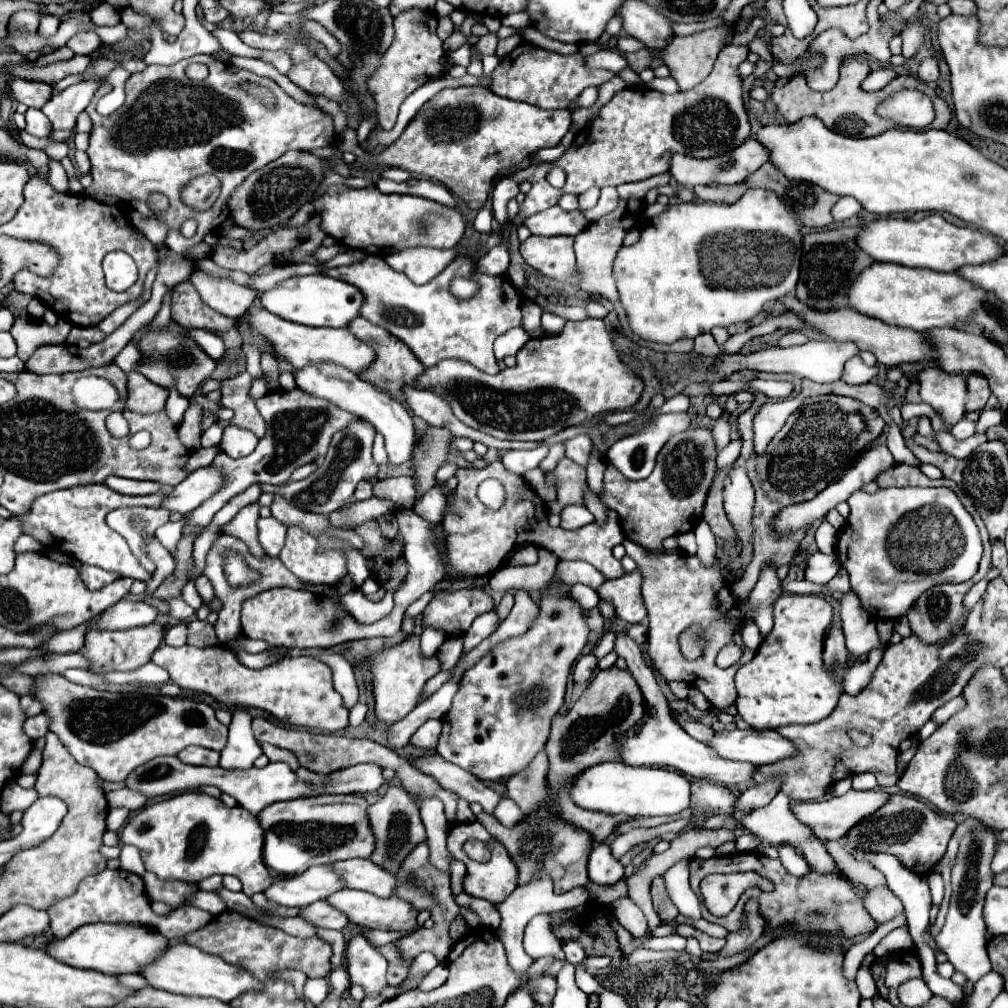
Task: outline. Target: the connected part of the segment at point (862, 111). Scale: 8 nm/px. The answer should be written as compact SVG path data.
M848 60L848 62L842 62L842 66L840 66L840 80L838 80L838 84L836 84L832 90L828 90L828 92L812 92L812 90L806 86L806 78L804 78L804 76L792 76L792 78L786 82L786 86L774 88L772 94L770 94L770 98L772 98L772 102L776 104L778 112L786 118L788 124L798 122L798 120L804 118L804 116L816 116L816 118L822 118L822 122L826 124L826 128L830 128L832 132L838 132L838 134L842 134L842 136L846 134L846 136L852 136L852 138L872 138L872 136L878 136L878 134L882 134L882 132L886 132L886 130L890 130L890 128L894 126L892 122L884 120L884 118L880 118L880 116L876 114L878 102L884 100L888 94L900 90L900 88L916 88L916 90L922 90L924 94L928 94L932 100L938 102L936 128L944 130L944 128L948 126L948 122L950 122L950 118L952 118L952 112L950 112L950 108L946 106L946 102L934 92L934 88L932 88L930 84L924 84L924 82L920 82L918 78L912 78L912 76L900 76L900 78L894 78L888 86L884 86L884 88L878 90L878 92L864 92L864 90L860 88L860 82L862 82L870 72L871 69L866 62L860 62L860 60L850 62L850 60Z

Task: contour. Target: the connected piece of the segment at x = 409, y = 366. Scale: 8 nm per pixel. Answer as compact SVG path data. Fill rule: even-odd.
M354 318L346 328L352 330L352 334L356 338L360 338L362 342L366 342L374 350L374 354L376 354L376 360L366 370L362 370L358 376L364 382L370 382L376 388L390 392L392 398L402 400L402 386L404 384L414 384L416 374L420 374L420 370L424 370L424 366L414 358L414 354L408 350L408 346L404 346L404 342L400 342L398 338L394 338L392 334L388 334L384 328L380 328L376 324L370 324L364 318Z

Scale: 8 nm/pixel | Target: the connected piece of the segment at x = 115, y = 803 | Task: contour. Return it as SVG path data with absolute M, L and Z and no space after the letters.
M128 788L108 792L106 800L108 800L110 808L128 808L128 810L140 810L148 802L148 798L144 798L142 794L136 794L132 790L128 790Z

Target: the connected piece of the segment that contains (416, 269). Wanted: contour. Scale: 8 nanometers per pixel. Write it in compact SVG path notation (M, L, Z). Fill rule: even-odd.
M460 244L450 248L450 250L434 250L434 248L412 248L412 250L404 250L404 252L396 252L390 254L386 258L386 262L406 274L412 282L416 284L424 284L430 278L438 276L446 266L452 264L452 260L456 256L460 256Z

